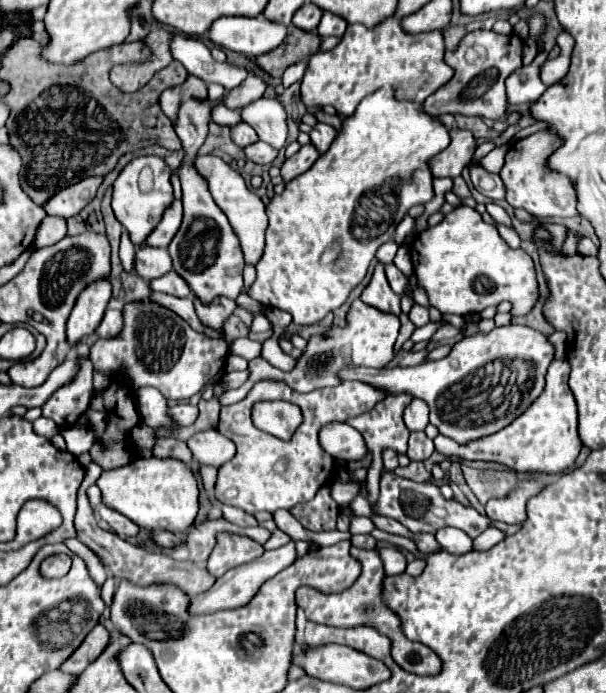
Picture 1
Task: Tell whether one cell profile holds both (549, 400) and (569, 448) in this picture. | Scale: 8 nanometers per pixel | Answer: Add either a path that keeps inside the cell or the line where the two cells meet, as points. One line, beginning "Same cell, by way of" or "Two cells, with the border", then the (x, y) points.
Same cell, by way of (561, 442)

